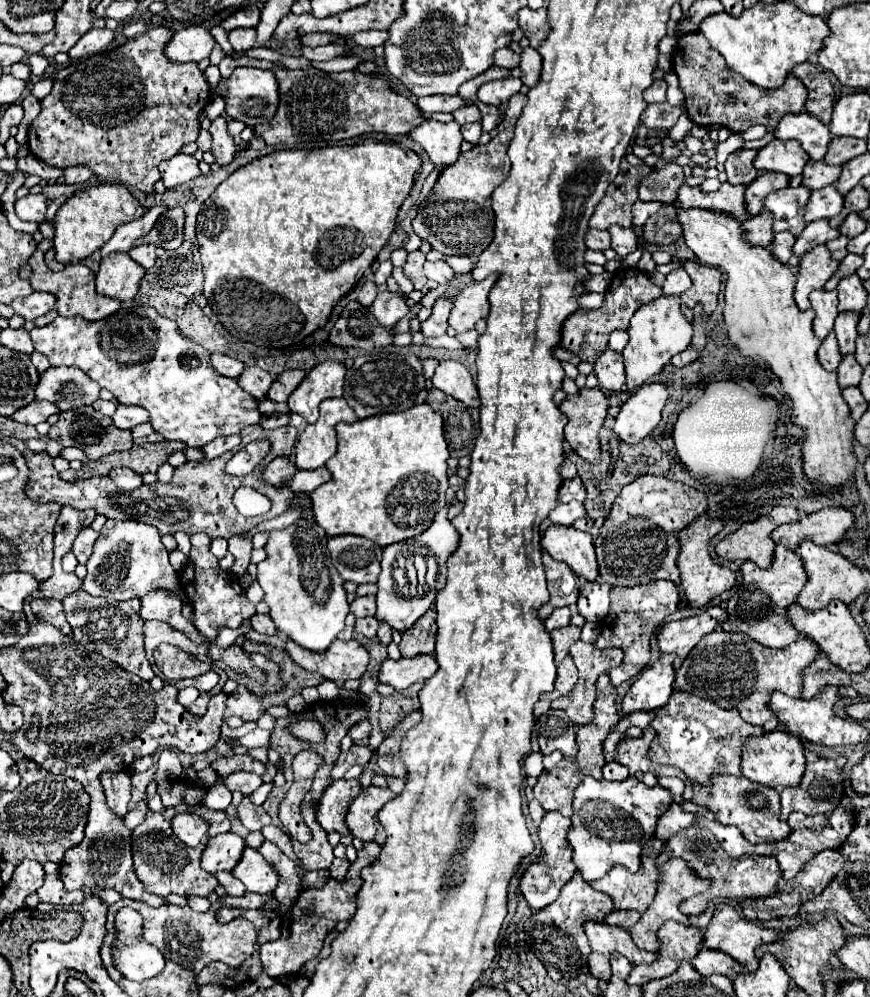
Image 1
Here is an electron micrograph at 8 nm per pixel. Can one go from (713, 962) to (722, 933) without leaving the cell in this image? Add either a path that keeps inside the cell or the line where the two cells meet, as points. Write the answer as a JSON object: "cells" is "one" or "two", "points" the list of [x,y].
{"cells":"two","points":[[703,946],[713,949],[715,952],[726,953],[727,956],[733,957],[742,965],[745,972]]}

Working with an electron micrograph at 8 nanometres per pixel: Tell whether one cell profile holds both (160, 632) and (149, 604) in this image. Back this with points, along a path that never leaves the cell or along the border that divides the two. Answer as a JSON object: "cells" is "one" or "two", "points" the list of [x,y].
{"cells":"two","points":[[145,622],[153,620],[163,621],[173,630],[183,633],[196,645],[207,645],[209,643]]}

